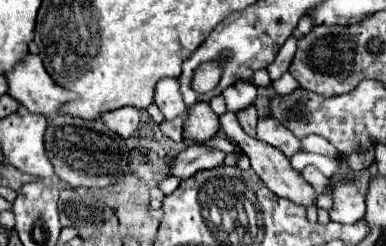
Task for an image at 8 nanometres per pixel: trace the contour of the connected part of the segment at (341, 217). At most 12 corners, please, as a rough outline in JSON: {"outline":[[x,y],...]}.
{"outline":[[338,157],[354,181],[334,183],[330,219],[356,223],[364,217],[370,171],[354,173]]}

